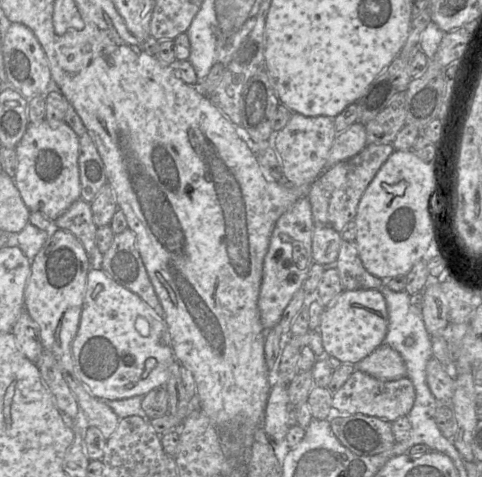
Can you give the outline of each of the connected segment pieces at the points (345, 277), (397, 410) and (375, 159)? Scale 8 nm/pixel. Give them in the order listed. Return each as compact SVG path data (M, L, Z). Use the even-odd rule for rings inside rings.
M342 241L334 266L339 272L344 290L379 290L381 285L385 283L385 281L370 274L364 268L355 242Z
M355 369L344 385L333 395L332 415L363 414L393 423L398 418L408 416L415 401L415 388L407 377L395 381L380 381Z
M368 144L356 156L339 162L332 167L327 167L307 192L314 227L330 227L337 232L341 232L350 221L353 221L361 197L393 152L394 147L392 144Z

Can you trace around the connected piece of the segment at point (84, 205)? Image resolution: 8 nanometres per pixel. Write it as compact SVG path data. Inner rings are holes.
M77 199L55 221L58 228L73 233L83 245L87 254L91 254L96 246L97 226L93 221L91 204Z

